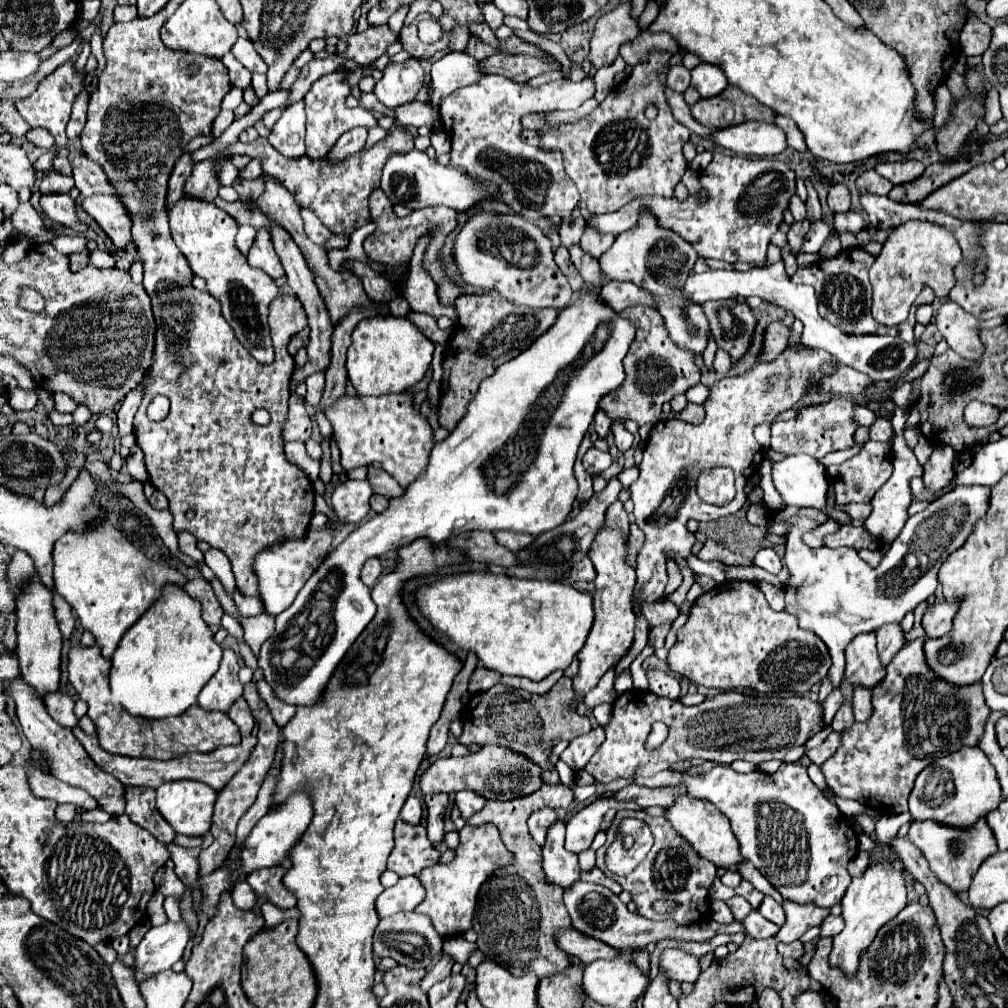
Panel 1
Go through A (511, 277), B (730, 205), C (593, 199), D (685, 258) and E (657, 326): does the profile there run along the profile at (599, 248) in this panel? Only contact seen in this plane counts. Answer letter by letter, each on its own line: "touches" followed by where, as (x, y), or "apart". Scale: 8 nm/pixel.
A: apart
B: touches (600, 231)
C: apart
D: touches (608, 249)
E: apart

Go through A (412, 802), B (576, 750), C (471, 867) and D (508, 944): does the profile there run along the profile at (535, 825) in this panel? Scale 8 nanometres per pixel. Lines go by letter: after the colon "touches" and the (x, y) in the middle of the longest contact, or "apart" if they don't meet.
A: apart
B: apart
C: apart
D: touches (527, 824)

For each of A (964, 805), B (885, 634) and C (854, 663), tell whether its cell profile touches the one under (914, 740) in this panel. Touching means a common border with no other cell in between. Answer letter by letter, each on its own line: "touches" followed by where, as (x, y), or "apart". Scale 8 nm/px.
A: touches (929, 764)
B: touches (895, 654)
C: touches (880, 679)

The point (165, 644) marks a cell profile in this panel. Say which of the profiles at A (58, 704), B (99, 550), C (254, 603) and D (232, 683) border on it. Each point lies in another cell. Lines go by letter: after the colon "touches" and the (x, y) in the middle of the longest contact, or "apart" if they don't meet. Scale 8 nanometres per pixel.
A: apart
B: touches (144, 612)
C: apart
D: touches (210, 678)

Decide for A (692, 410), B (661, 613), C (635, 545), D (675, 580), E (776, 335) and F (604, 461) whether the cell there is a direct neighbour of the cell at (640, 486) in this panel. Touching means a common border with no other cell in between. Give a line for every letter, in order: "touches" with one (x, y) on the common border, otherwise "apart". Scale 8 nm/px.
A: touches (690, 422)
B: touches (641, 604)
C: touches (642, 545)
D: touches (667, 575)
E: touches (776, 357)
F: apart

